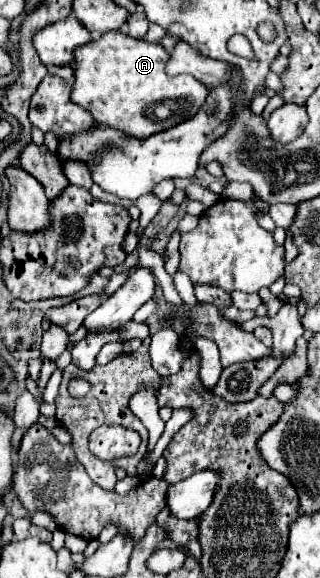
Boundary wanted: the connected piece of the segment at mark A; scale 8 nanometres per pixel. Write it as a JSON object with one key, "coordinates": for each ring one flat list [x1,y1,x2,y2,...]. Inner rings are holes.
{"coordinates":[[121,31,105,33,99,39,75,49,75,85,71,99,93,115,99,125,119,129,131,137,145,139,195,117,209,89,195,77,169,77,165,65,169,53,159,43,133,39]]}

